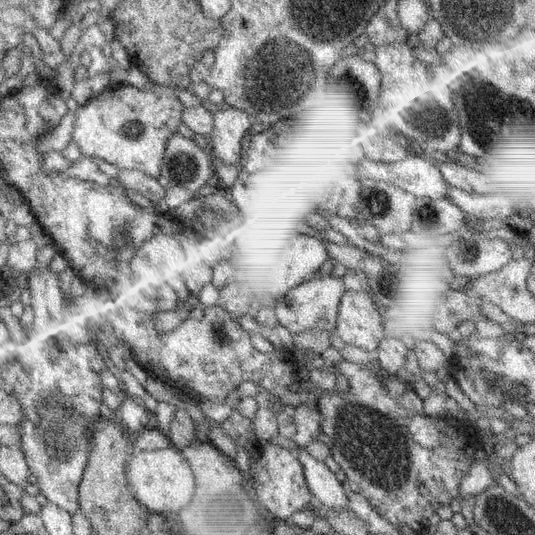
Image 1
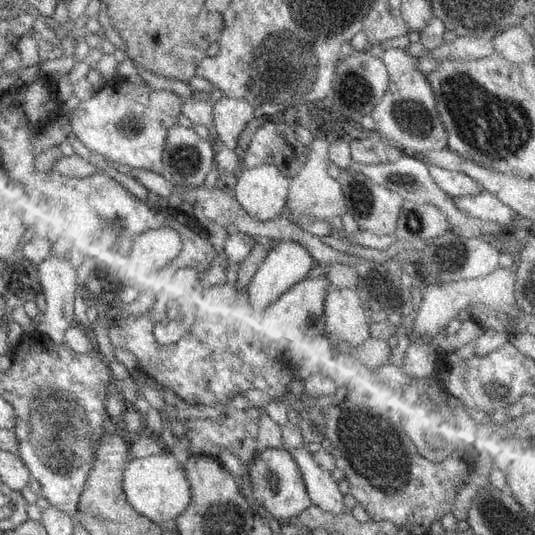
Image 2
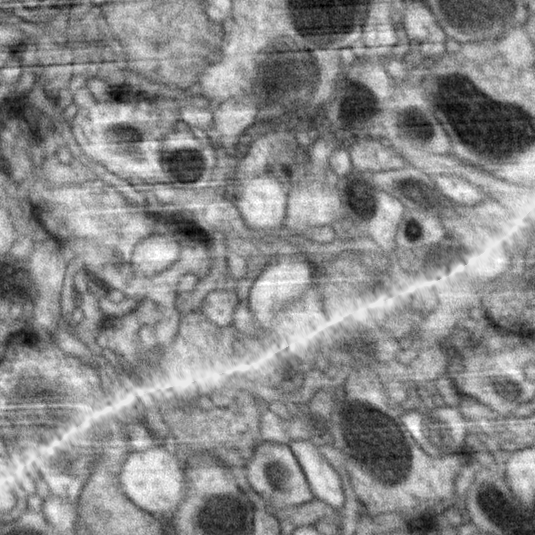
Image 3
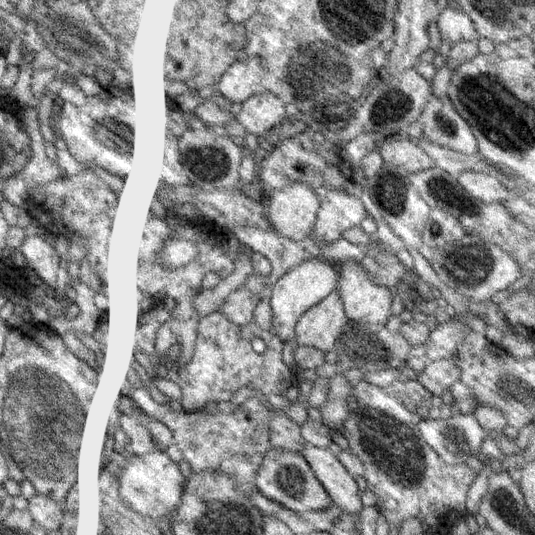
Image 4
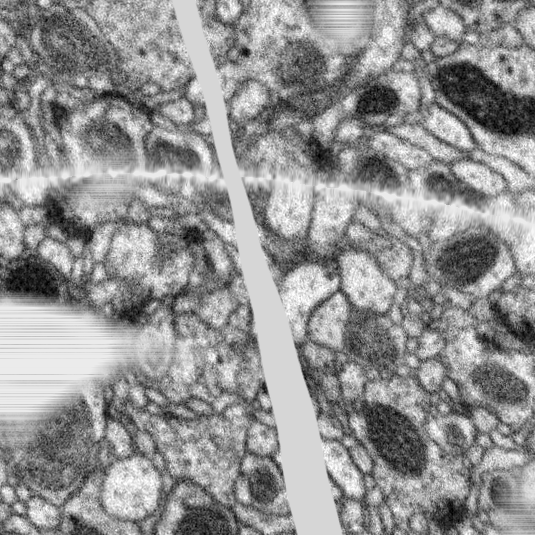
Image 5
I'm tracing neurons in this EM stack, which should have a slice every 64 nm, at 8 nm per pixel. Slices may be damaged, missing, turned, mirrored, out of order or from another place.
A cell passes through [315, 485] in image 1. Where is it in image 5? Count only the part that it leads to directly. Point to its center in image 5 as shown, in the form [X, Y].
[336, 459]

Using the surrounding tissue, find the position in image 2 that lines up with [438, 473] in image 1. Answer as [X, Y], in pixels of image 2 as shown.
[438, 480]

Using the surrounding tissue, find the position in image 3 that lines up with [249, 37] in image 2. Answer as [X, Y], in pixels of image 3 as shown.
[249, 44]

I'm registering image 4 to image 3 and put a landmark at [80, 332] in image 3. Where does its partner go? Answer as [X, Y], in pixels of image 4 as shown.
[76, 326]

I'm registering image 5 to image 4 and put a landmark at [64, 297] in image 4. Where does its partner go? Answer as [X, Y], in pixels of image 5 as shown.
[75, 302]

